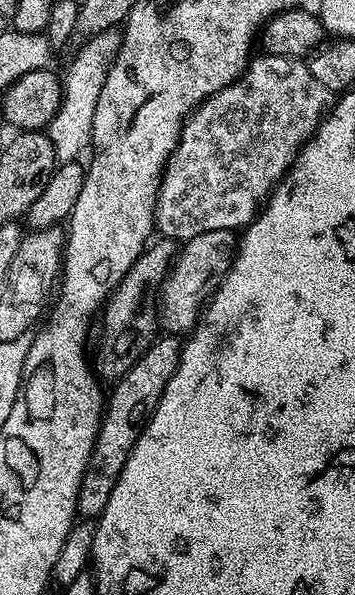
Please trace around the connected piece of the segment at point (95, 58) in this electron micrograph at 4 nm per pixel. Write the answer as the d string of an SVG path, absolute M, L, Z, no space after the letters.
M116 31L97 33L83 42L84 46L76 53L76 58L62 73L63 93L57 114L47 125L46 132L50 143L54 143L54 155L57 162L75 161L83 149L92 143L94 131L94 107L98 107L98 95L102 95L102 83L106 83L108 66L116 50L120 48L121 34Z

